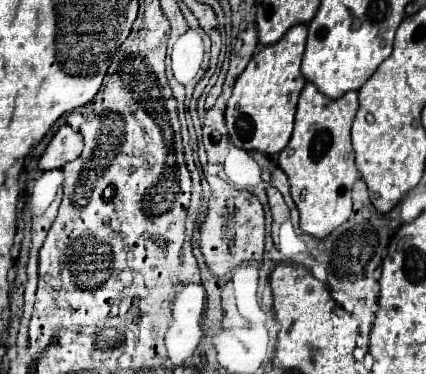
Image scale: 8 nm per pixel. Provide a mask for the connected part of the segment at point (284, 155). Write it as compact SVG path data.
M308 82L300 94L294 134L278 154L278 166L288 176L290 194L300 212L300 230L310 236L326 238L352 214L352 184L358 178L358 170L354 166L350 126L356 110L356 92L346 92L340 100L330 100Z

